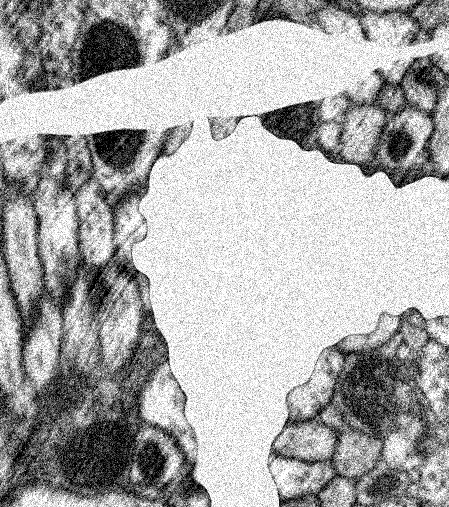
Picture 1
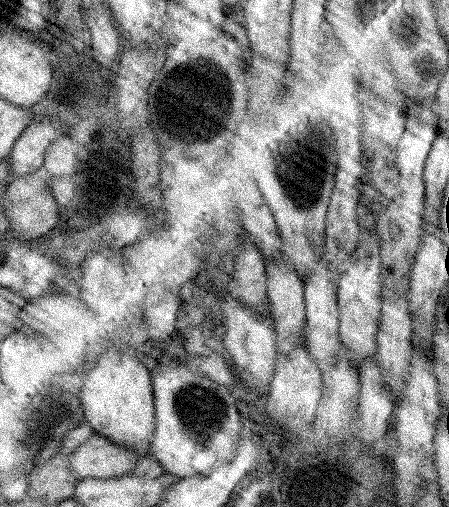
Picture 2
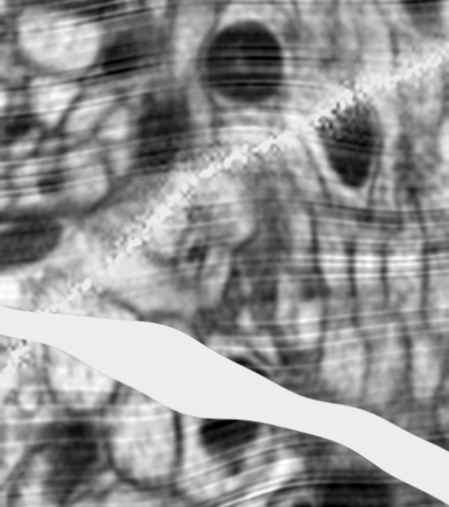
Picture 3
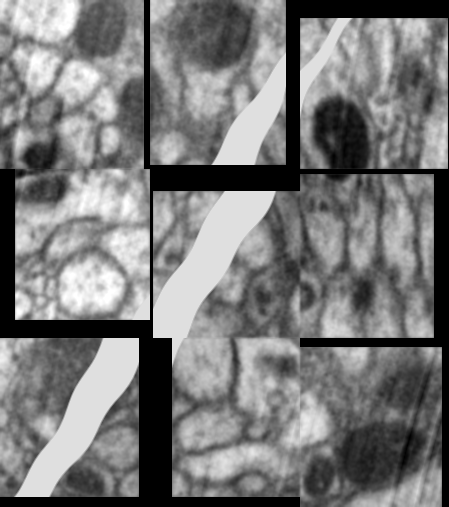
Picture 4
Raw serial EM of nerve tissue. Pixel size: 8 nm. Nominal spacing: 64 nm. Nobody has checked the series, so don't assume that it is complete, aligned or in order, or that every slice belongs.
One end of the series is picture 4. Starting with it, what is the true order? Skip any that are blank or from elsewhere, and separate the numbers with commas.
4, 1, 3, 2

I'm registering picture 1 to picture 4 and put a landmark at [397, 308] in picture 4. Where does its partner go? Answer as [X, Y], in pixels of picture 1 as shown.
[65, 300]

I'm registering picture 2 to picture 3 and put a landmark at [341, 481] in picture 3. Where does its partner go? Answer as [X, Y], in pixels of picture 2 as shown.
[305, 468]

